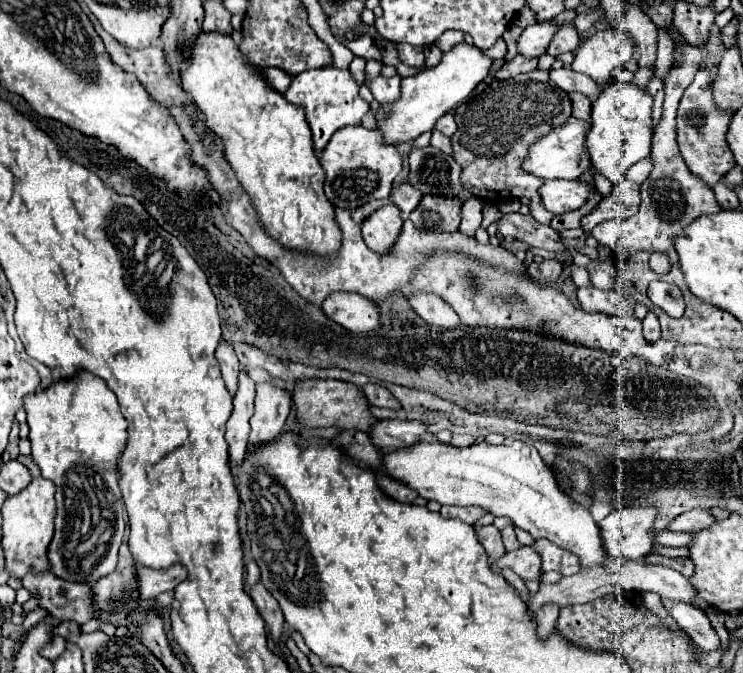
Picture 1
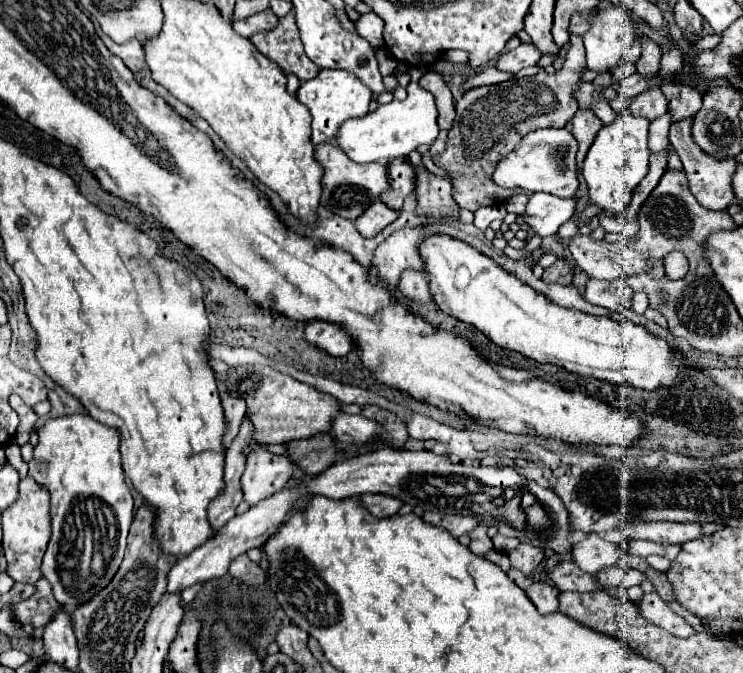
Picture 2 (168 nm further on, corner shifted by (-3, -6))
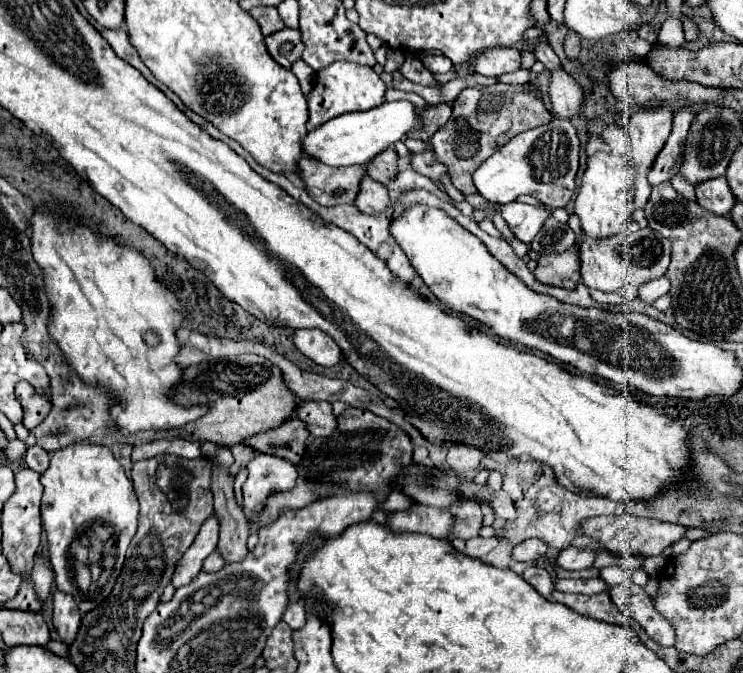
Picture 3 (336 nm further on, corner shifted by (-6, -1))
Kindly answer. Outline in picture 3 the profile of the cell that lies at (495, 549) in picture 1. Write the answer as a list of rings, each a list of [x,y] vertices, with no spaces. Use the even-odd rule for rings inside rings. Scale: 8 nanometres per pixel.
[[[464,501],[464,505],[456,505],[456,509],[450,509],[450,511],[456,513],[456,533],[452,533],[452,537],[448,537],[448,541],[452,541],[454,537],[460,537],[464,541],[478,537],[478,533],[482,529],[480,503]]]

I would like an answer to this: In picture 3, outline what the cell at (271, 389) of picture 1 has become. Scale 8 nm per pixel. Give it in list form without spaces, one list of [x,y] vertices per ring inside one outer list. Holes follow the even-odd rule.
[[[260,453],[248,463],[248,479],[242,487],[244,513],[248,513],[248,509],[256,509],[256,505],[276,489],[292,489],[296,479],[298,471],[290,461]]]

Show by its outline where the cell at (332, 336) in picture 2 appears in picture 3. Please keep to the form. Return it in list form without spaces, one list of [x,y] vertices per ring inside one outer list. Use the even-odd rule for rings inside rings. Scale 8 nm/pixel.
[[[298,329],[294,333],[294,345],[314,363],[324,367],[332,367],[342,359],[342,353],[336,341],[330,335],[322,333],[320,329]]]

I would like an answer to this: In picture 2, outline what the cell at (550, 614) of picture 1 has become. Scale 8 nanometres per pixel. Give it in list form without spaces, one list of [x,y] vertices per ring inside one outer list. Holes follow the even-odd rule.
[[[533,582],[525,594],[531,598],[531,602],[537,606],[541,614],[551,614],[559,610],[559,590],[545,582]]]

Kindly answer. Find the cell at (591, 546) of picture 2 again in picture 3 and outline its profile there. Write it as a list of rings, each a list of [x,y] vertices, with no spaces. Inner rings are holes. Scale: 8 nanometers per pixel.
[[[566,547],[560,551],[556,561],[564,569],[582,571],[582,569],[592,569],[596,557],[598,557],[598,553],[592,551],[590,547]]]

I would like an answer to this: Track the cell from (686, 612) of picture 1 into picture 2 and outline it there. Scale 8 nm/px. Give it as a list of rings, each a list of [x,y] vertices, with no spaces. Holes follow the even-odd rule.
[[[657,592],[643,594],[643,598],[637,602],[637,606],[645,620],[653,622],[655,626],[661,626],[669,634],[673,634],[677,638],[689,638],[693,634],[693,628],[683,618],[679,618],[669,608],[669,604],[657,596]]]

